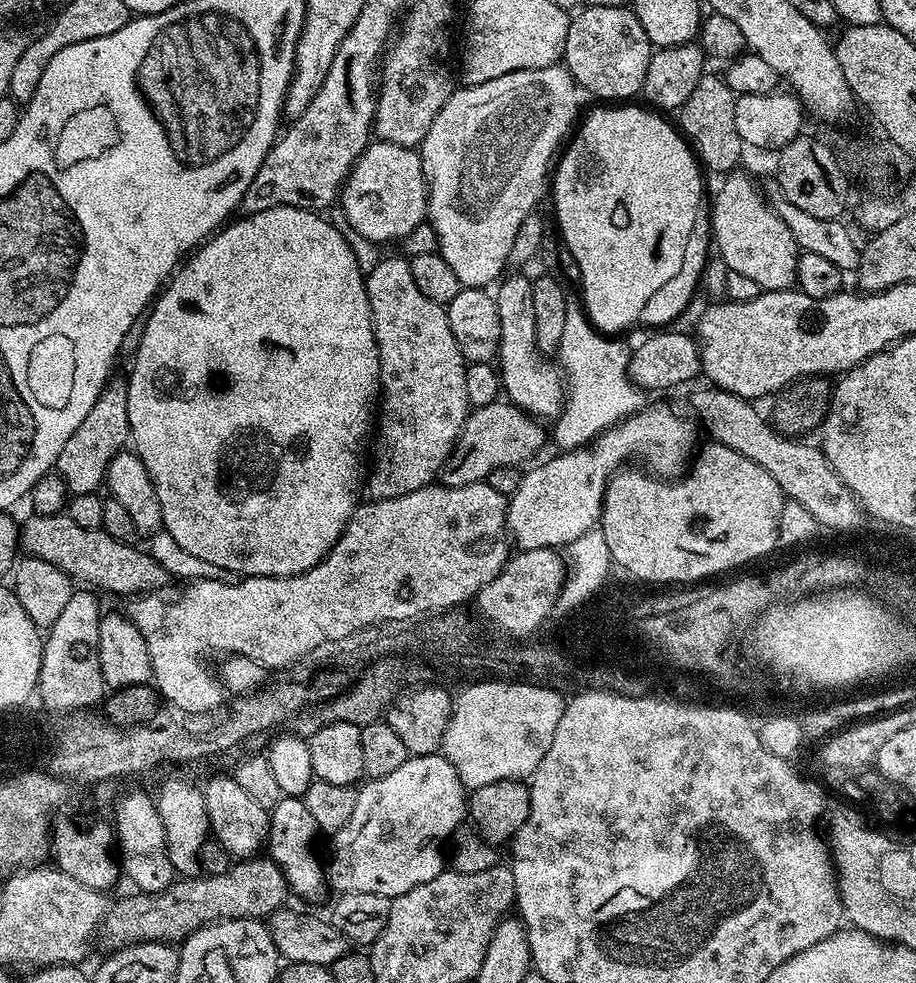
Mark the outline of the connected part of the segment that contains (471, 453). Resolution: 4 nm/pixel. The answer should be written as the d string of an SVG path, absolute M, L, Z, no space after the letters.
M497 402L490 406L472 408L469 411L465 424L461 428L460 436L457 438L452 453L439 472L438 480L443 487L457 488L458 486L470 486L487 481L489 474L496 468L510 466L515 468L523 465L523 460L528 460L544 444L544 428L539 419L523 412L511 402Z

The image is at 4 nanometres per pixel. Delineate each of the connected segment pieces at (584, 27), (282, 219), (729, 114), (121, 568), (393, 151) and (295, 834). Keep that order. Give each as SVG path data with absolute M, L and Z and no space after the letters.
M594 5L582 8L569 22L569 34L566 37L562 59L563 67L568 69L572 79L587 95L589 92L590 95L600 99L597 101L628 102L636 98L632 96L639 97L646 78L646 66L650 66L650 58L654 51L646 30L642 30L642 22L638 22L636 13L628 6L618 8Z
M278 206L270 210L262 210L253 216L241 215L240 220L233 219L231 222L225 223L215 235L205 240L181 263L171 279L167 281L163 291L155 297L154 303L143 321L143 324L145 323L144 333L140 336L140 345L137 343L134 348L134 359L130 364L132 373L127 373L126 376L128 381L128 413L132 427L130 440L133 445L136 443L134 451L146 466L146 470L150 474L150 482L154 482L154 494L158 494L158 506L162 506L163 531L169 532L190 554L202 558L202 562L210 562L210 566L222 566L222 570L240 578L249 576L297 576L313 568L338 542L338 538L344 532L344 527L348 525L354 514L356 505L361 503L360 490L362 494L362 489L366 484L366 457L370 452L370 433L374 428L374 405L380 396L378 342L374 338L370 304L367 301L365 273L362 270L360 272L360 264L356 261L356 252L348 245L347 238L330 221L323 220L320 216L323 215L316 210L295 208L294 206Z
M705 74L698 86L694 86L690 98L686 98L684 105L678 109L679 131L690 141L695 155L708 172L731 173L739 165L736 163L740 155L746 152L744 139L738 134L738 126L734 122L736 97L723 75Z
M66 514L30 516L25 524L19 525L19 547L29 556L37 556L42 562L50 562L50 566L58 566L73 581L80 583L81 580L84 583L81 585L91 586L101 593L114 592L118 596L135 598L159 593L163 589L160 587L169 583L168 573L154 562L147 550L136 548L135 543L118 542L110 538L103 528L86 530L86 526L78 526L78 522Z
M377 139L369 143L367 150L356 160L352 173L340 189L338 208L344 211L348 224L364 240L372 244L388 244L391 240L403 241L419 224L425 223L428 214L428 180L422 170L420 153L416 148L407 148Z
M285 796L270 810L268 817L267 855L284 871L293 897L301 896L304 900L312 900L326 892L326 868L316 857L312 847L316 844L318 829L314 818L310 818L310 810L306 810L303 799Z

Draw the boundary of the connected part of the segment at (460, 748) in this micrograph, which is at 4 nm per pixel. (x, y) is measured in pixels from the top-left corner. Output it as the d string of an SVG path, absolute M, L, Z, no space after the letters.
M486 680L478 684L469 684L461 696L455 697L452 705L452 717L446 726L442 754L458 770L465 789L475 790L490 786L490 782L503 780L524 780L531 777L532 771L542 762L546 750L554 742L554 730L562 722L565 697L546 686L508 683L502 680Z

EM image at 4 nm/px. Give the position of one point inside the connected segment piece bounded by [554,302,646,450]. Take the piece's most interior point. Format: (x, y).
(599, 395)

